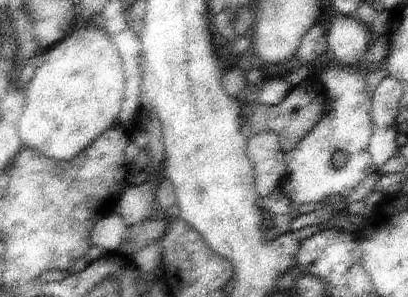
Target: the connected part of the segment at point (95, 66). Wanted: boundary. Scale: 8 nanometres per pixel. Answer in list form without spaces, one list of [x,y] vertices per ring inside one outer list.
[[[81,28],[69,32],[61,42],[47,50],[45,62],[35,70],[31,82],[25,86],[25,110],[19,116],[19,136],[27,148],[39,150],[43,156],[57,162],[69,162],[85,152],[105,130],[113,128],[125,100],[125,72],[123,60],[109,38],[107,30]]]

